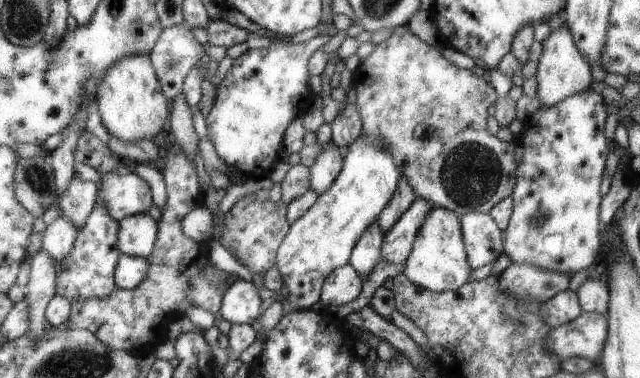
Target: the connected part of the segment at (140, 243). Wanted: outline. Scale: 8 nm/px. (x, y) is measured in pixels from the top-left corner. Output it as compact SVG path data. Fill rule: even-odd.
M135 214L118 221L119 249L122 254L150 256L157 239L158 222L150 214Z

